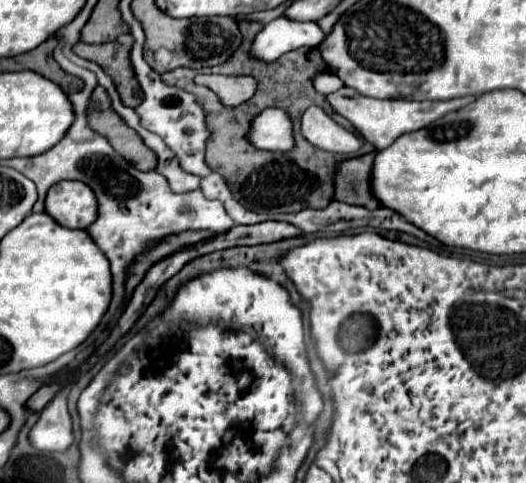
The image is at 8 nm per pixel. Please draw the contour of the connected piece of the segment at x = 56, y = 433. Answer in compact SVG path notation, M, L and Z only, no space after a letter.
M71 384L41 412L37 424L29 432L29 440L43 452L65 452L73 444L73 422L67 410L67 392Z

